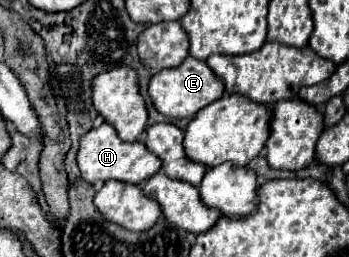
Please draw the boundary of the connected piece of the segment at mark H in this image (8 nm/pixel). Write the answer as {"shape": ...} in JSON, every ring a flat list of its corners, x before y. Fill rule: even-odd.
{"shape":[[102,123,98,129,88,131,80,139,78,167,82,171,84,181,88,183,98,183,98,181,108,181,108,179,116,179,124,183,144,183,160,171,162,163,154,153,146,151,144,143,140,141,126,143,118,137,118,133,114,133,114,127,110,123]]}

